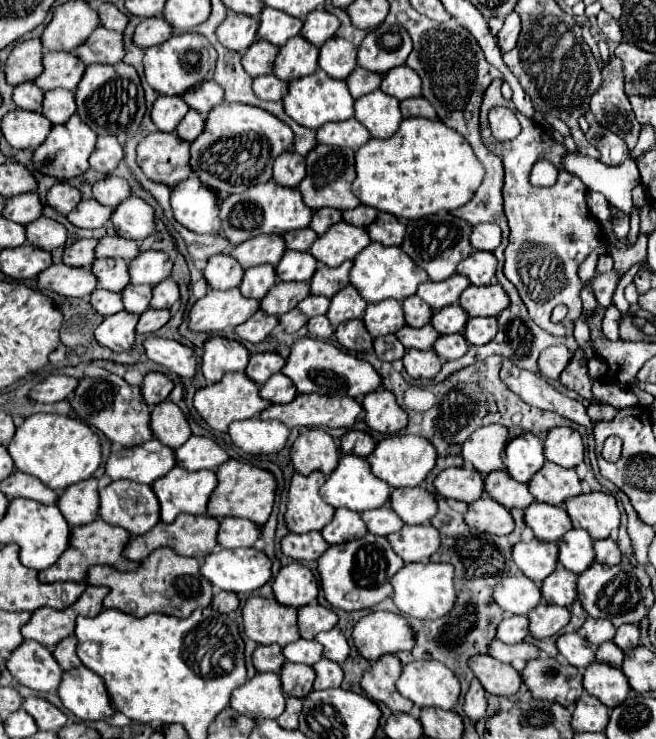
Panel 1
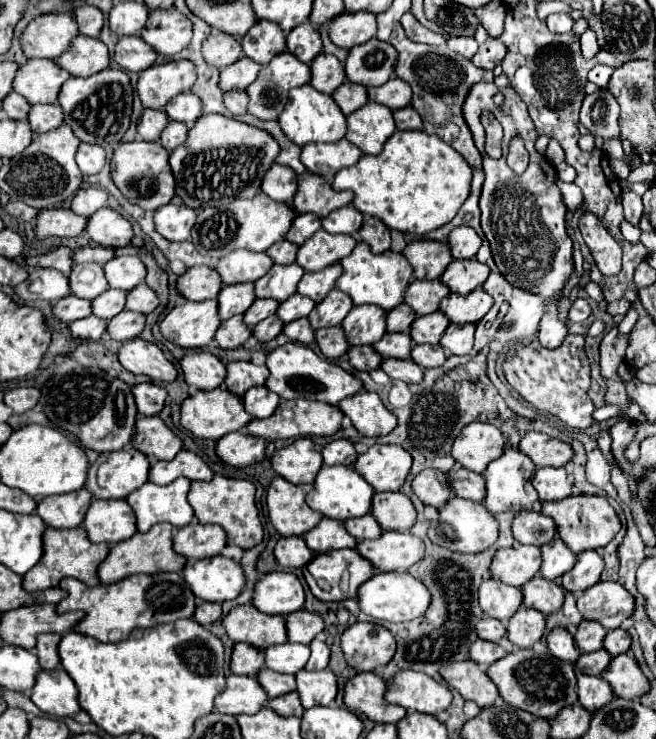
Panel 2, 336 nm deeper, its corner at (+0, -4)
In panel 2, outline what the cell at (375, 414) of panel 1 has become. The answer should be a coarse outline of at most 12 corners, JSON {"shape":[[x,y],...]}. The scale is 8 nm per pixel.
{"shape":[[360,390],[338,408],[362,436],[396,426],[376,392]]}

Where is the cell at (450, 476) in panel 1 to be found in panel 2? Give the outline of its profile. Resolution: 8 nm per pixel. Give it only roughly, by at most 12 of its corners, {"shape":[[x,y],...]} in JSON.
{"shape":[[422,470],[412,480],[414,494],[428,506],[442,508],[450,484],[440,470]]}

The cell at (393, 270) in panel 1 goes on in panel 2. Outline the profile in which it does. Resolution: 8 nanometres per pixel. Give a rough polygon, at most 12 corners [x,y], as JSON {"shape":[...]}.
{"shape":[[360,240],[336,286],[356,306],[404,302],[412,266]]}

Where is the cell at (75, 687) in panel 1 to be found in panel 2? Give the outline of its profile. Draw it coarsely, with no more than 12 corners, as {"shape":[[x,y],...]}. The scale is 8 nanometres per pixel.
{"shape":[[40,670],[30,700],[50,716],[80,712],[66,670]]}

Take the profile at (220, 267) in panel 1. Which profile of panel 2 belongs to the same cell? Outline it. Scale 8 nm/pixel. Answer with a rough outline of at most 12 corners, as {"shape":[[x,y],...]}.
{"shape":[[192,266],[178,276],[186,300],[216,298],[222,288],[210,266]]}

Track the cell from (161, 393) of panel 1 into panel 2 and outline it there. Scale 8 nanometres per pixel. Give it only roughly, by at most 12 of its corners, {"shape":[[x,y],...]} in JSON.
{"shape":[[152,382],[132,388],[138,412],[156,416],[168,392]]}

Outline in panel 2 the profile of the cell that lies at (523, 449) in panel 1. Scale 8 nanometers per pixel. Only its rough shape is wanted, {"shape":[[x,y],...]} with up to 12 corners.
{"shape":[[508,448],[484,470],[484,506],[532,510],[536,466]]}

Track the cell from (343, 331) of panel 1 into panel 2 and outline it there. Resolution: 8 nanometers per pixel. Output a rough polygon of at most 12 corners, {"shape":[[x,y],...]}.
{"shape":[[342,326],[316,330],[320,352],[338,360],[348,350]]}

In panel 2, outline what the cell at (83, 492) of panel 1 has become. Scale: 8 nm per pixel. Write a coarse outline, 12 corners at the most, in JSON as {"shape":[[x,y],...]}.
{"shape":[[86,488],[46,496],[36,512],[46,526],[76,528],[90,508]]}

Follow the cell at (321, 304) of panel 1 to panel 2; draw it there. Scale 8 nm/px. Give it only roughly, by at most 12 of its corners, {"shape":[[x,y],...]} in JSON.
{"shape":[[302,294],[278,306],[276,316],[284,324],[308,316],[314,306]]}

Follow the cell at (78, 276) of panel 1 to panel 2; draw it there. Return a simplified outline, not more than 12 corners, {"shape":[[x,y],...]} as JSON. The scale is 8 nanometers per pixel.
{"shape":[[32,268],[14,288],[22,300],[60,300],[68,278],[50,268]]}

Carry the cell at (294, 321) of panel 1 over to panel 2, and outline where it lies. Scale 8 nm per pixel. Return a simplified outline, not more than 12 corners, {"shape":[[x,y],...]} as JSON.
{"shape":[[276,316],[258,322],[252,336],[268,342],[282,332],[282,322]]}

